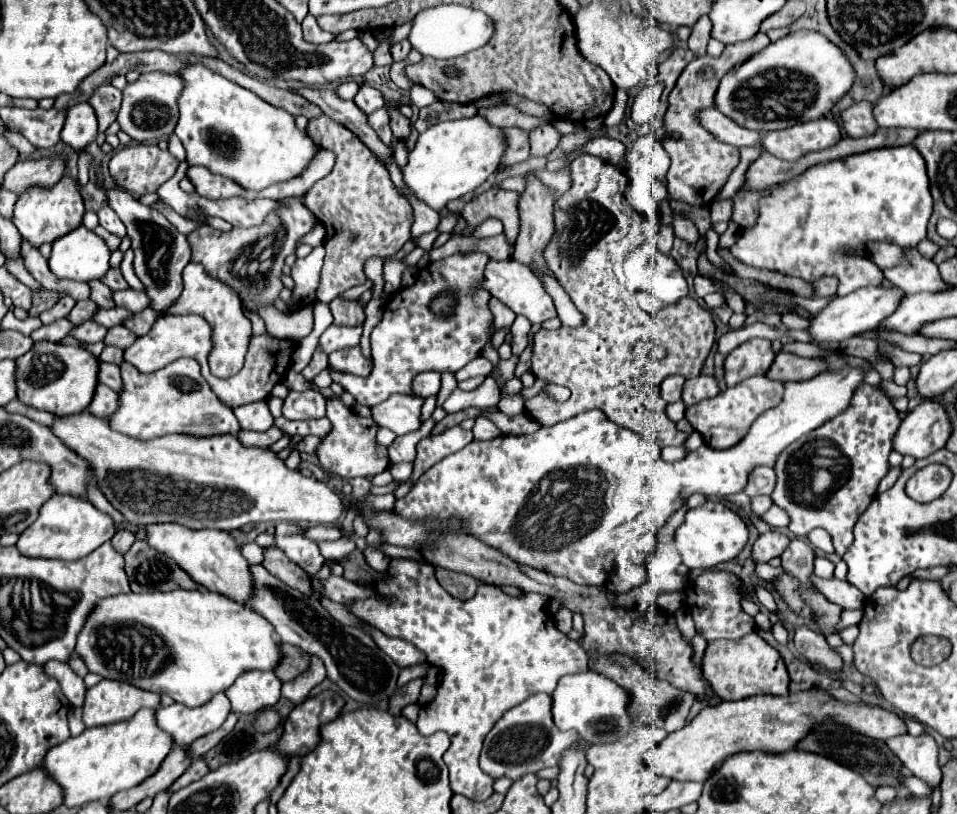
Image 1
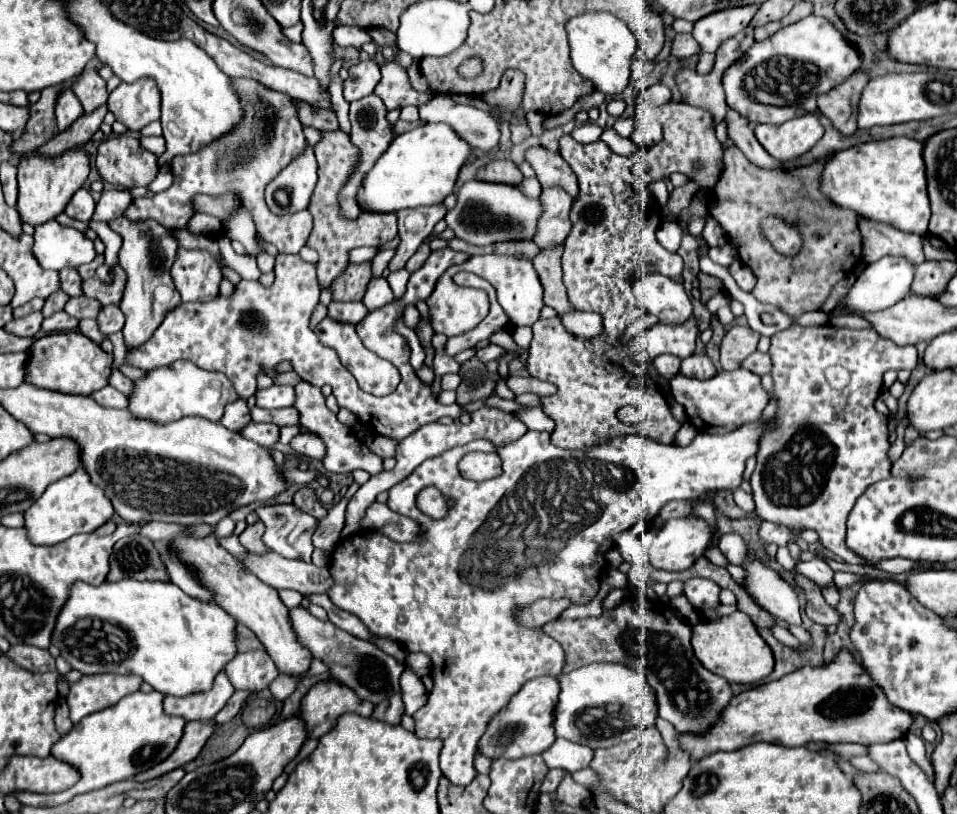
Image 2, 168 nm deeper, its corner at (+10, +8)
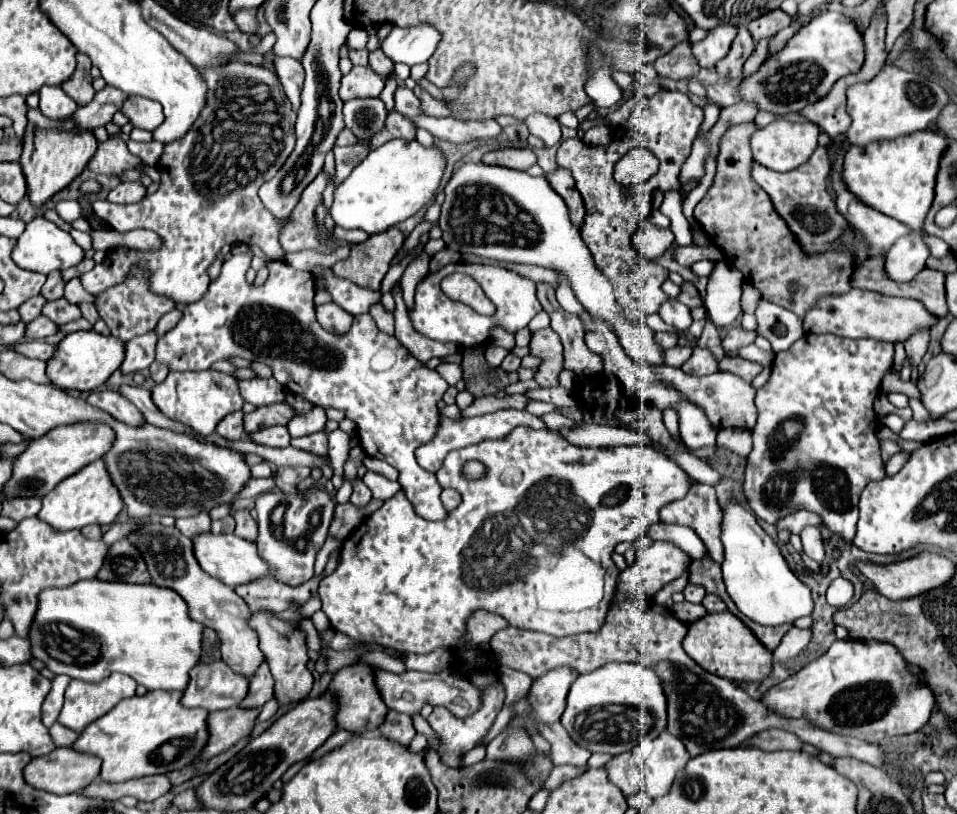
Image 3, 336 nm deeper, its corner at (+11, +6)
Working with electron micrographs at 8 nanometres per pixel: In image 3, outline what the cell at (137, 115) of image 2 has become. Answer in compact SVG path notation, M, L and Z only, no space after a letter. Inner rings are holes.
M128 96L120 112L130 120L132 126L144 128L144 130L154 130L164 120L162 106L144 96Z

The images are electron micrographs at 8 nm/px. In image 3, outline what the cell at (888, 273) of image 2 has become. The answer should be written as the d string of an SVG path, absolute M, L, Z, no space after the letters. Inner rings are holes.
M912 232L908 238L900 238L886 254L884 270L892 282L910 282L920 270L924 270L926 258L930 256L922 242L922 232Z

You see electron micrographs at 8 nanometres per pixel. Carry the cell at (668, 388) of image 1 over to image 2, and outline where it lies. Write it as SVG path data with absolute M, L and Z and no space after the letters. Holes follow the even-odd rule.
M661 354L661 356L657 356L657 358L653 360L653 364L655 364L655 368L659 370L659 374L669 380L671 376L675 376L675 374L679 372L681 358L677 358L677 356L673 356L673 354Z

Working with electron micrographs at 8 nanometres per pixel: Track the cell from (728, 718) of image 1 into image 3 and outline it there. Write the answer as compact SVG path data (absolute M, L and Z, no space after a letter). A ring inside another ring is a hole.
M836 640L826 654L804 666L800 672L788 676L784 682L772 686L764 692L762 704L780 718L808 718L816 728L822 728L832 734L854 736L870 744L878 744L884 738L904 736L920 730L934 708L932 690L928 686L912 686L908 690L908 678L904 678L904 658L894 646L880 642L862 642L862 640Z

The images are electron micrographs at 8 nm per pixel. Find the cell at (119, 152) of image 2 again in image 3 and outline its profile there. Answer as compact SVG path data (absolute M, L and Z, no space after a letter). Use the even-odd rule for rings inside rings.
M110 136L106 142L98 144L94 158L88 162L88 168L94 174L120 178L126 170L134 170L138 164L140 158L128 152L126 142L120 136Z

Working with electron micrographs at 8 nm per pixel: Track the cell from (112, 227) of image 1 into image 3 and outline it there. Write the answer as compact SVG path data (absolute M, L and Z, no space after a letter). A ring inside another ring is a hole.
M120 182L110 194L108 202L112 204L136 204L144 198L146 188L142 182Z

